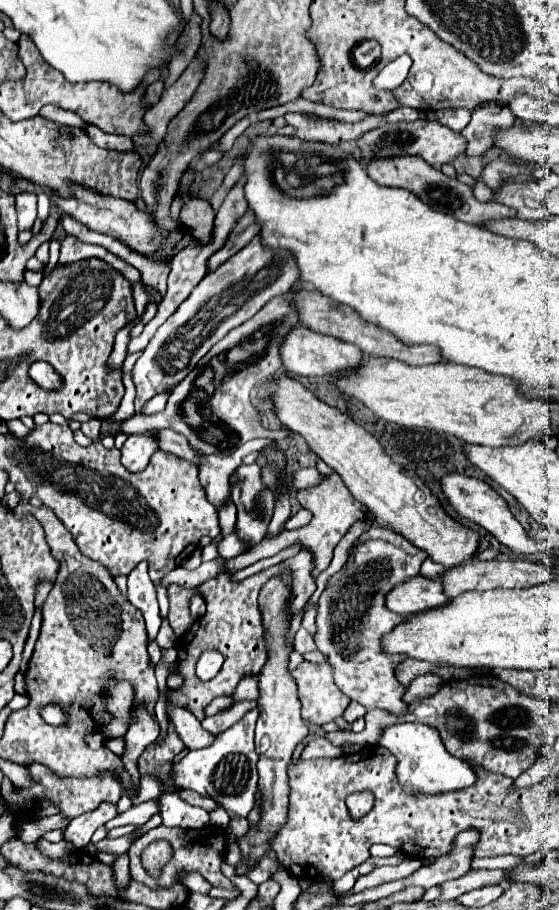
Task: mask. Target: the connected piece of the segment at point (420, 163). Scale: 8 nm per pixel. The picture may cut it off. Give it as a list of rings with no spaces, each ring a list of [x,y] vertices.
[[[392,156],[392,158],[374,158],[366,162],[366,172],[372,180],[376,180],[382,186],[396,186],[396,188],[404,188],[410,190],[412,194],[416,194],[424,204],[432,206],[434,210],[440,210],[444,214],[450,214],[462,222],[468,224],[476,224],[480,226],[482,222],[490,220],[490,218],[508,218],[508,216],[516,216],[514,208],[508,208],[504,204],[496,204],[496,202],[478,202],[472,194],[472,188],[468,188],[466,184],[452,180],[448,176],[444,176],[440,170],[432,168],[430,164],[424,164],[424,160],[420,156]]]

